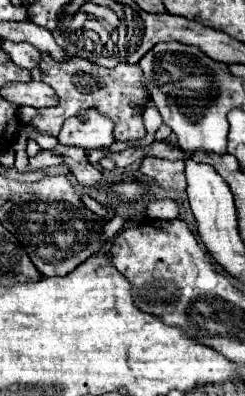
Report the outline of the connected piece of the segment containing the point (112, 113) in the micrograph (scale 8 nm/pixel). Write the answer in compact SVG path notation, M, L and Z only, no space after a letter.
M42 56L40 68L42 68L42 82L50 84L56 90L60 104L54 108L40 110L40 114L30 122L34 128L58 136L62 122L68 116L74 116L80 108L94 106L94 108L102 110L102 114L106 114L108 118L114 120L116 140L130 140L130 138L146 136L146 130L142 124L142 114L132 110L132 104L144 104L148 100L148 92L144 90L144 78L142 78L138 64L132 64L132 66L120 64L112 70L108 70L108 68L96 66L82 58L70 58L68 62L56 62L50 56Z

